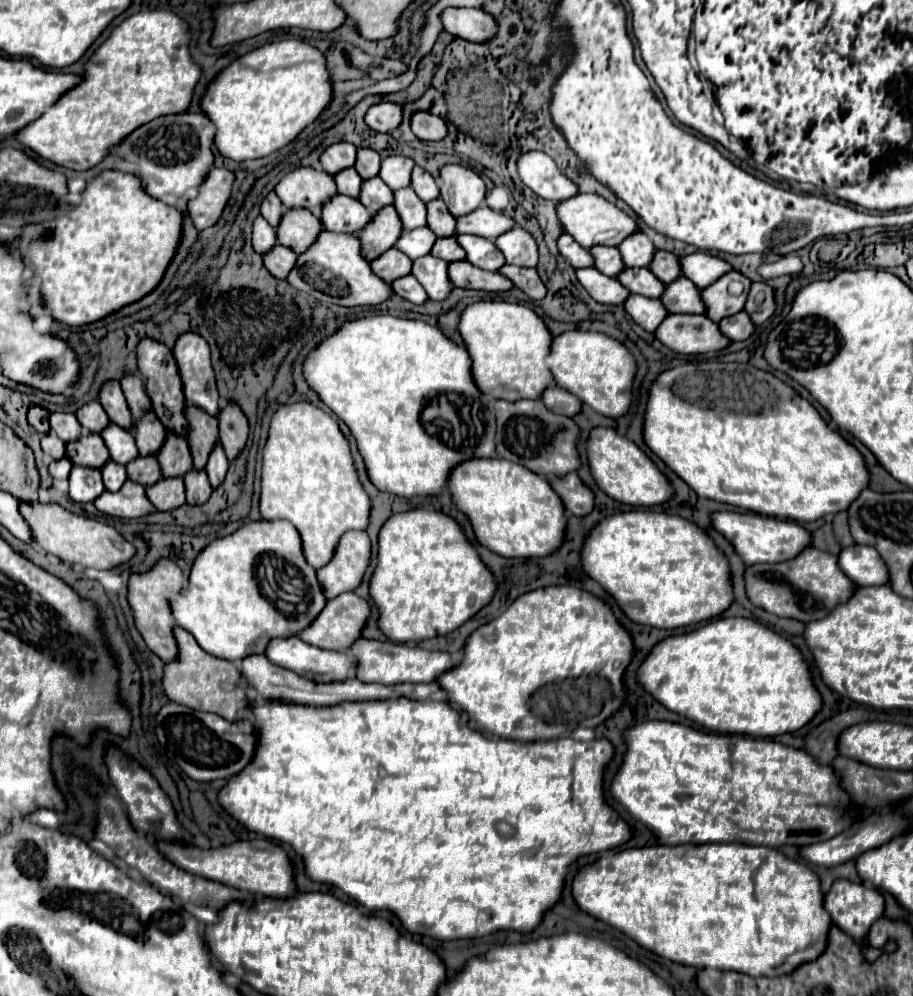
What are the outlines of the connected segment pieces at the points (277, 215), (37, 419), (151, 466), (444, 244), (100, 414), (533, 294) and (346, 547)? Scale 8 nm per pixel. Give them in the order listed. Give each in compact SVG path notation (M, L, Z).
M272 192L272 194L268 194L268 196L264 198L260 212L262 212L262 216L268 220L270 226L278 228L278 224L280 224L280 220L282 220L282 214L284 214L284 206L282 206L280 198Z
M30 406L30 410L28 410L28 422L40 434L48 434L50 432L48 416L50 416L50 412L46 408L42 408L42 406Z
M140 456L140 458L136 458L136 462L130 462L126 466L126 472L128 472L128 480L140 482L142 486L152 486L162 478L160 464L156 458Z
M438 238L432 254L438 256L438 258L442 258L442 260L446 260L446 262L466 260L466 252L464 252L462 246L456 242L456 238Z
M90 402L90 404L86 404L84 408L80 408L80 410L76 412L76 418L78 418L78 422L80 422L86 430L92 430L92 432L96 432L96 434L100 434L102 430L106 430L108 424L110 424L110 418L108 418L108 414L104 414L104 408L100 406L100 402Z
M506 264L500 274L504 274L506 278L510 278L514 282L516 288L520 288L522 292L526 292L532 300L542 300L546 296L546 286L540 280L536 268L520 268L520 266L510 266Z
M366 532L344 534L332 562L318 570L318 582L328 600L344 592L354 592L370 564L370 538Z

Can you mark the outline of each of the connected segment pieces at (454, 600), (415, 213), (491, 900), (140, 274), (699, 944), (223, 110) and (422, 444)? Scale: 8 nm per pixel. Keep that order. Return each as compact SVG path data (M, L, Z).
M436 510L394 514L380 530L378 566L370 596L380 608L380 628L394 642L422 642L468 622L496 594L496 580L466 538L462 526Z
M412 188L396 190L396 210L404 222L404 230L426 226L426 202L422 202Z
M408 698L388 702L342 702L326 708L254 702L252 712L258 718L256 756L252 764L240 772L240 776L230 778L222 788L220 804L246 828L292 844L292 848L304 858L306 872L312 880L338 886L368 910L392 910L412 934L438 940L460 940L482 938L498 930L514 930L522 934L532 932L542 924L544 914L560 902L566 872L580 856L618 848L634 834L628 822L620 820L618 812L606 804L604 798L604 772L616 752L612 742L606 738L590 742L580 742L574 738L544 742L490 740L482 732L474 730L468 722L462 722L460 710L452 708L450 704L432 700L414 702Z
M106 170L88 184L82 204L50 222L26 226L22 236L10 242L10 248L20 254L26 264L36 268L36 274L42 278L42 302L52 310L52 316L68 326L82 326L98 322L108 314L142 300L162 282L166 268L180 246L182 222L184 214L178 208L144 192L144 180L140 176Z
M724 844L724 846L648 846L648 848L632 848L632 850L622 850L614 856L608 856L596 864L586 866L584 870L578 872L576 882L572 884L572 892L576 898L576 904L600 918L602 922L622 930L630 938L634 938L640 946L646 950L652 950L668 960L674 960L678 964L686 966L698 966L698 968L718 968L718 970L736 970L742 974L752 974L752 976L784 976L792 970L796 970L804 962L814 962L824 954L826 942L828 942L828 932L832 928L832 918L828 910L824 908L824 892L820 886L820 878L816 872L812 872L806 864L798 860L790 860L782 852L766 846L748 846L748 844Z
M304 40L266 44L232 62L202 98L204 114L216 124L216 148L236 162L278 152L332 104L326 56Z
M390 314L346 322L304 362L304 374L322 402L352 430L366 460L372 484L402 498L438 496L452 470L472 458L496 458L496 414L472 380L466 346L450 340L438 326Z

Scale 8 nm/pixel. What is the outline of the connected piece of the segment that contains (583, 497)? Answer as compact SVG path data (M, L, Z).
M576 472L564 478L550 478L552 488L560 494L568 516L586 516L594 510L594 492L580 480Z

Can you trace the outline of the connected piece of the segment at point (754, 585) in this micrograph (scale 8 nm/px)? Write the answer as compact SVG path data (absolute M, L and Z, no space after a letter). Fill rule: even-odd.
M806 548L800 556L780 564L754 564L746 570L746 590L752 604L770 614L814 622L826 618L836 606L850 600L856 586L838 568L838 558L818 548Z

